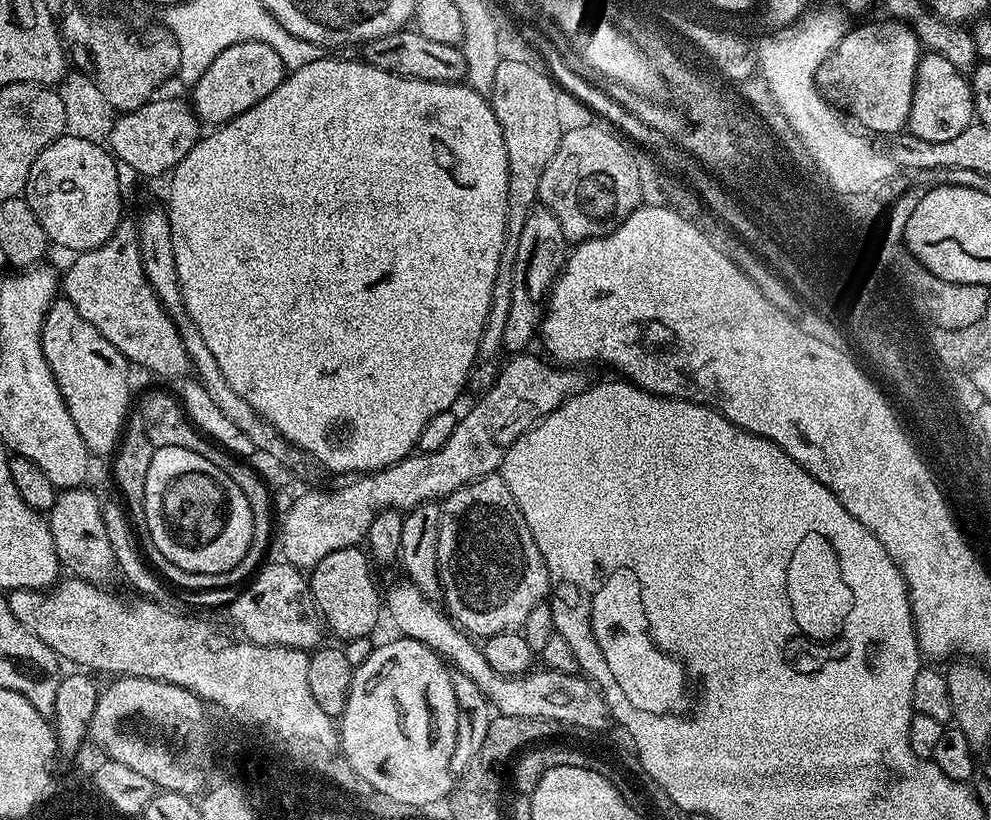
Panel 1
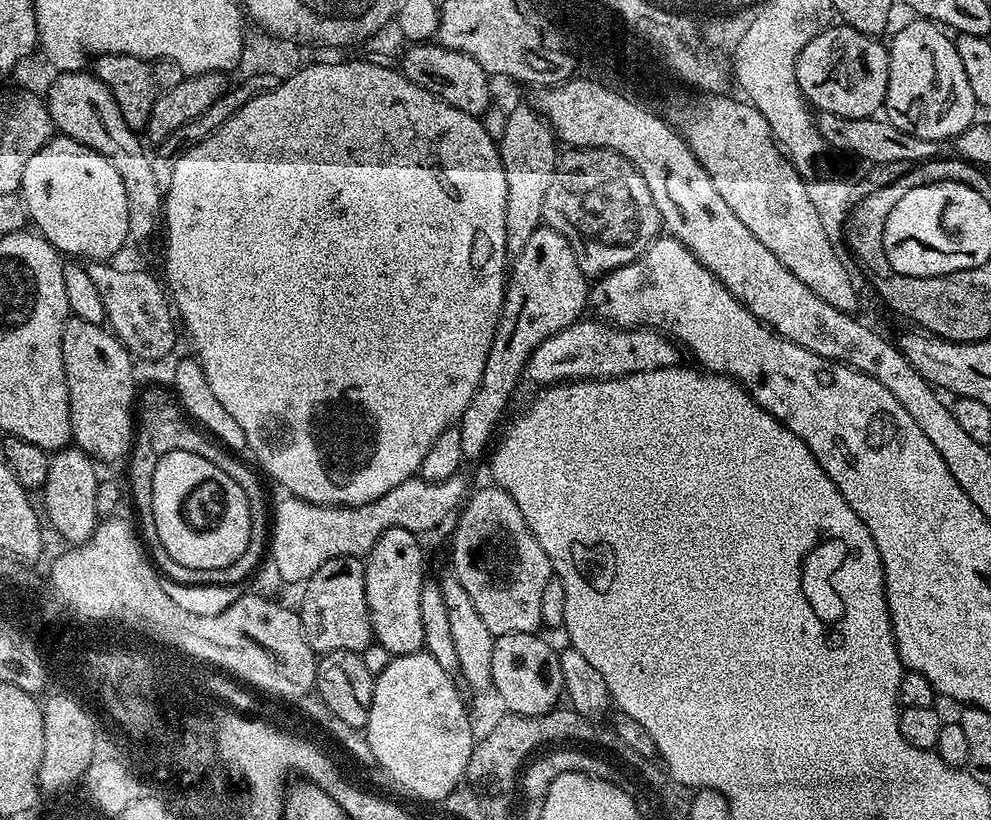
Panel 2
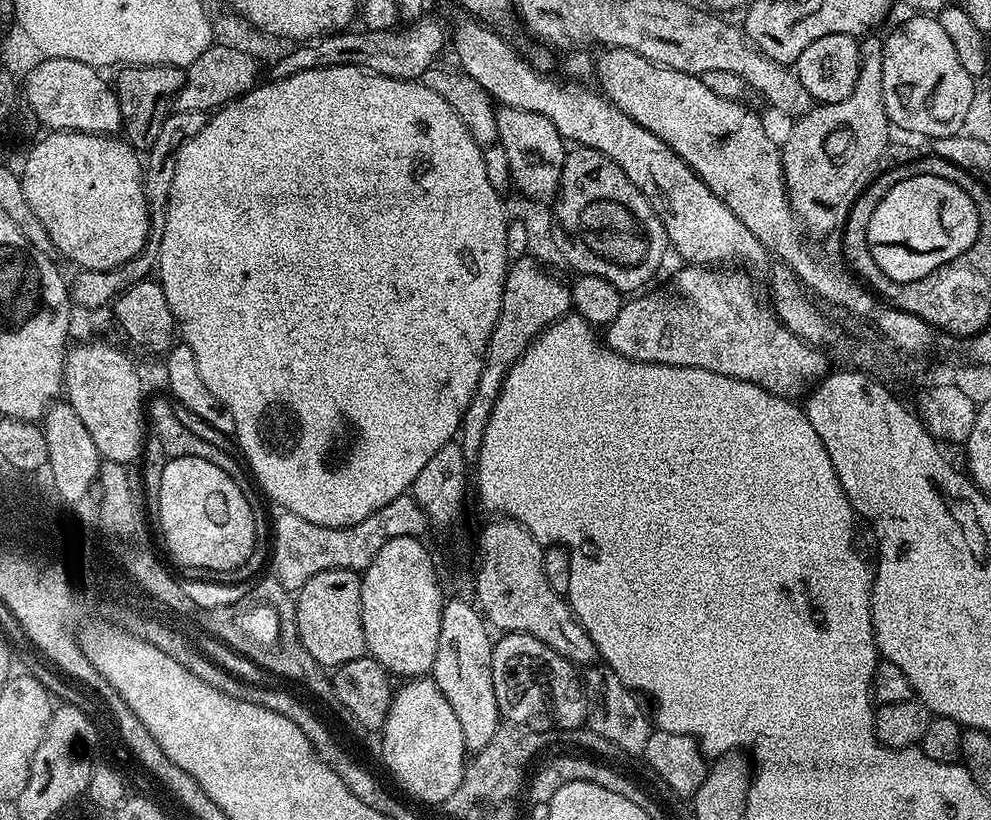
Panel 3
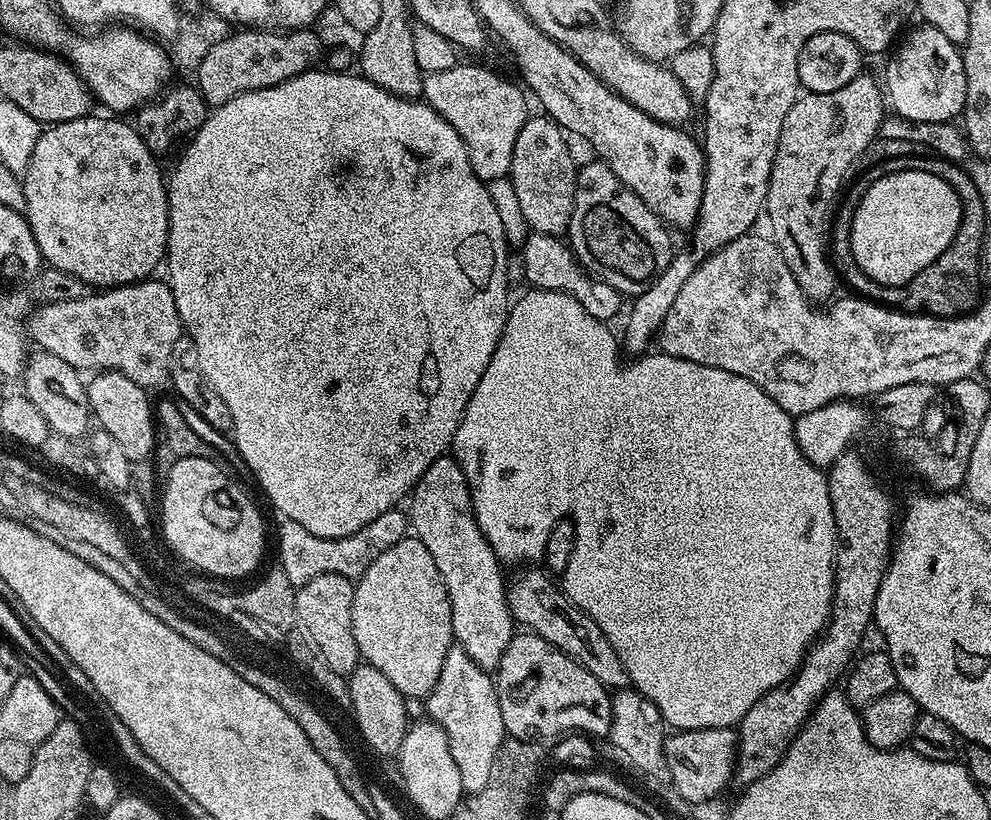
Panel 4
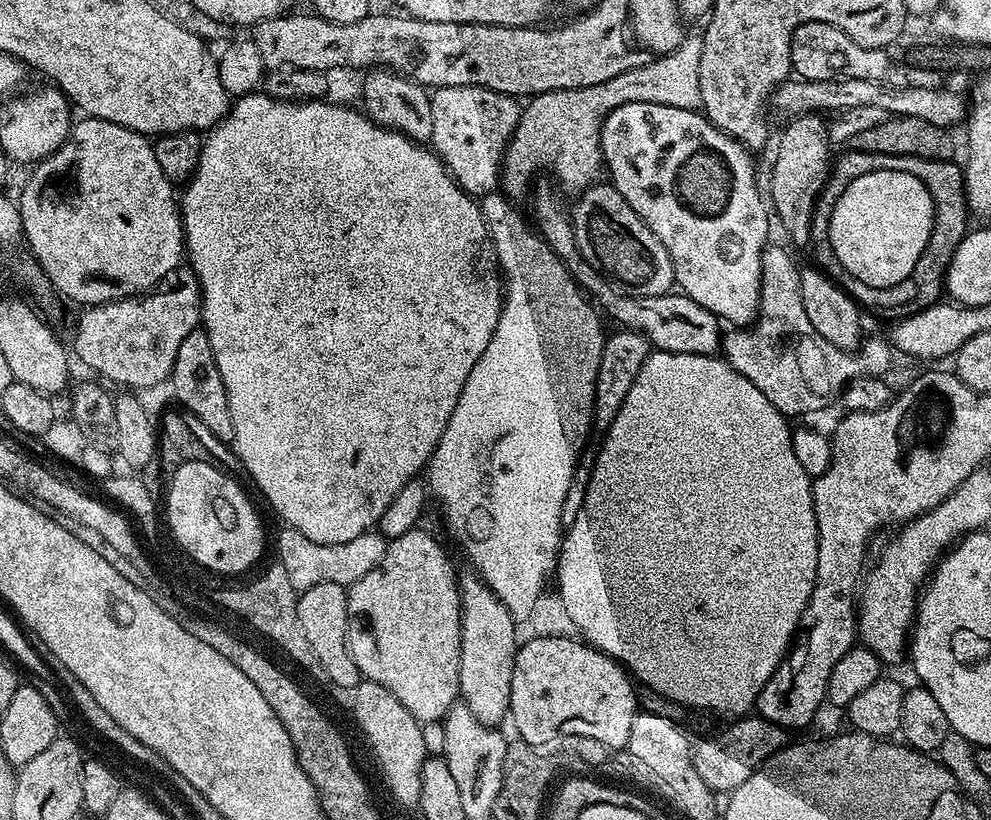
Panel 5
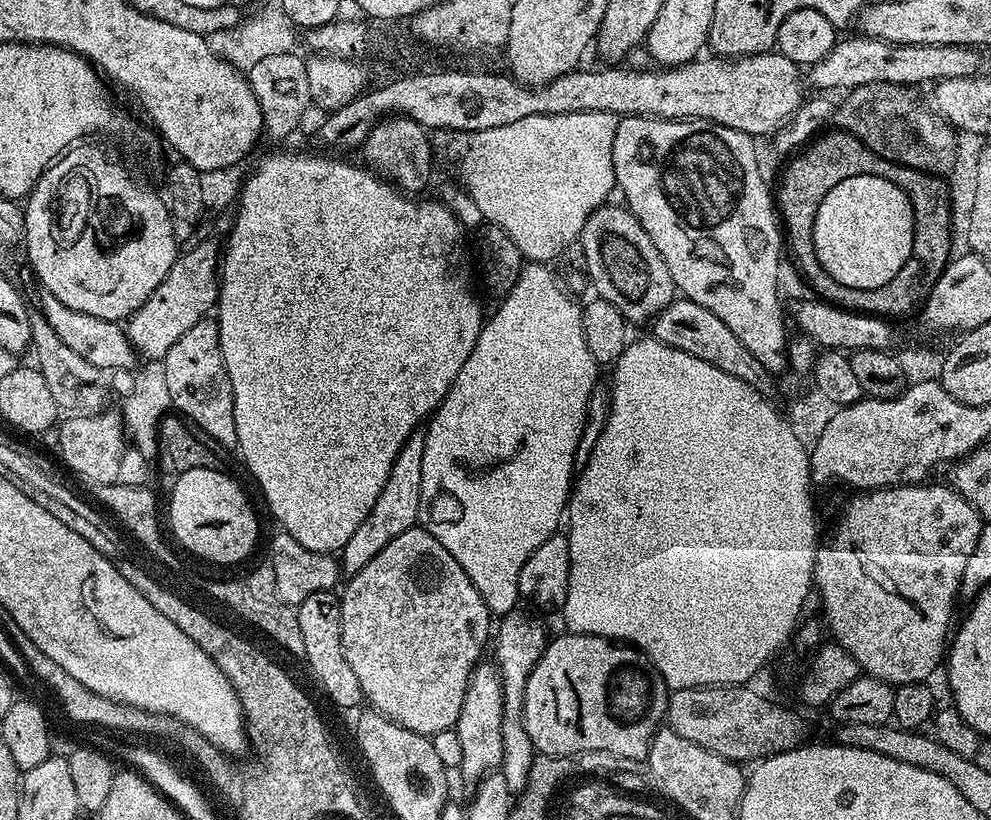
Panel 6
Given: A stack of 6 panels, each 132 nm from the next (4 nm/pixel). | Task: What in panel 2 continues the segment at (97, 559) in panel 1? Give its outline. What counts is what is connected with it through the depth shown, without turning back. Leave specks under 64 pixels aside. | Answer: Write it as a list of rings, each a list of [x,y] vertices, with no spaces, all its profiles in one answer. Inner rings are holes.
[[[75,446],[60,449],[48,461],[48,473],[46,474],[46,482],[42,489],[42,495],[44,495],[44,510],[42,506],[42,512],[46,520],[46,515],[48,515],[48,520],[56,527],[57,534],[62,539],[69,540],[67,543],[72,546],[86,543],[92,536],[92,531],[95,530],[98,523],[96,515],[98,510],[98,498],[96,497],[98,475],[96,476],[95,467],[97,468],[97,465],[92,457],[87,456],[82,449]]]

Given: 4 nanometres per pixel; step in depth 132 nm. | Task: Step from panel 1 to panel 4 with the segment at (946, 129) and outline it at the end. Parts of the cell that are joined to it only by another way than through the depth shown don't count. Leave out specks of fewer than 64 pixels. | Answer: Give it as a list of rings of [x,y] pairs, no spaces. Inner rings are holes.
[[[919,27],[908,37],[905,35],[899,41],[900,49],[898,44],[891,53],[892,61],[884,72],[884,80],[882,76],[882,84],[895,115],[910,118],[914,122],[946,124],[955,121],[963,113],[966,102],[966,70],[962,70],[961,49],[937,28]]]

